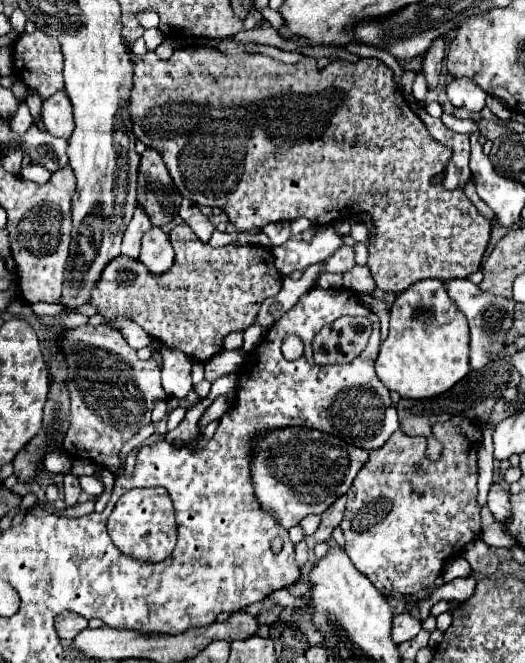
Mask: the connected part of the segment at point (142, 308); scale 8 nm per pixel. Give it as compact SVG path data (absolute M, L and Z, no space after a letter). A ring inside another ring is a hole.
M182 223L176 225L168 234L174 251L176 263L170 271L162 275L154 275L142 267L140 261L130 261L128 257L116 257L102 271L102 283L94 287L92 305L98 307L98 313L112 319L118 315L126 315L136 321L150 337L164 345L172 345L182 349L190 359L198 359L202 363L210 361L224 349L224 337L232 331L246 331L258 315L262 301L270 295L276 295L282 289L282 275L274 269L272 249L260 245L224 245L210 247L202 243L194 231Z

